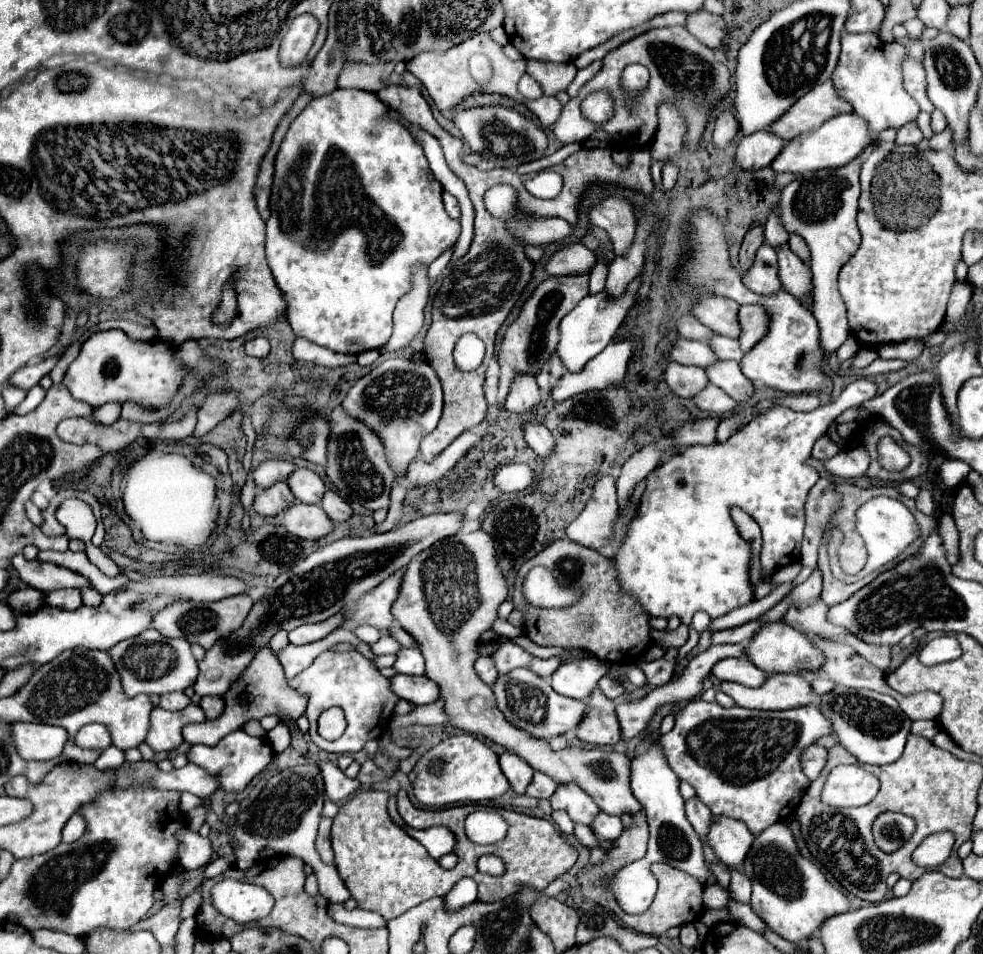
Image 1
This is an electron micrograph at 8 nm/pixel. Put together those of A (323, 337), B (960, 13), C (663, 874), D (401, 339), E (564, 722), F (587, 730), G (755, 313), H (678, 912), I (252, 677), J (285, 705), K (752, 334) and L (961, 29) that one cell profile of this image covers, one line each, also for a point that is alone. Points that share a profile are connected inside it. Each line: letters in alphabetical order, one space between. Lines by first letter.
A
B L
C H
D
E
F
G K
I J

